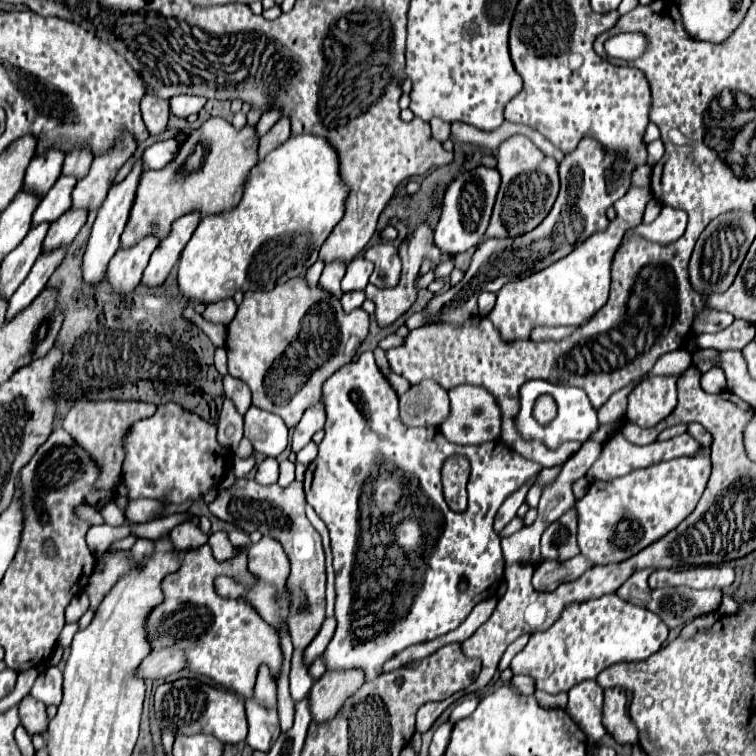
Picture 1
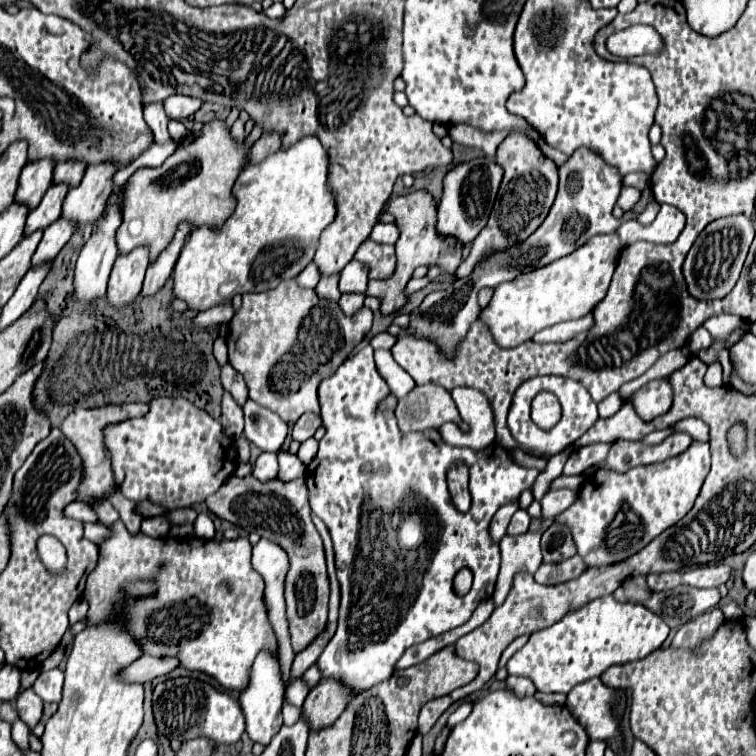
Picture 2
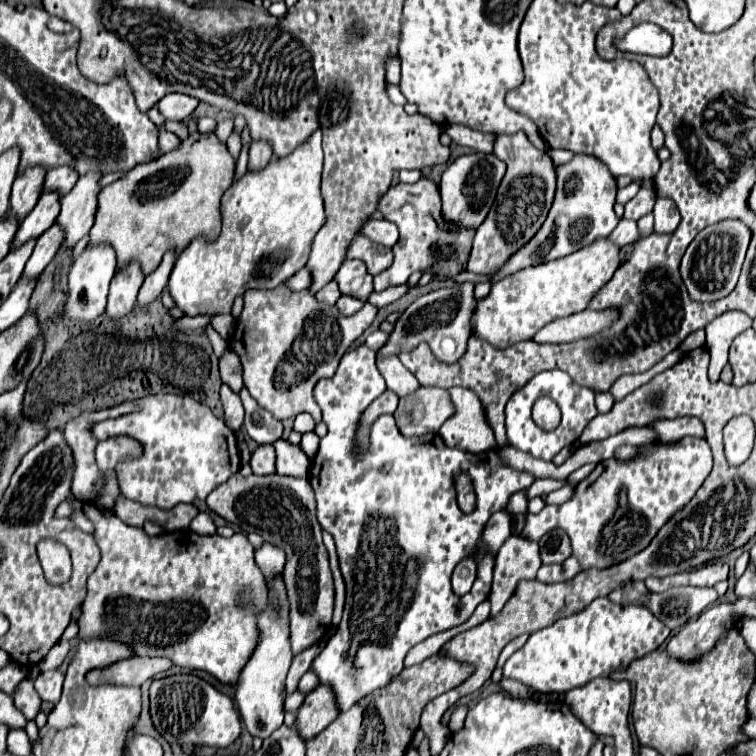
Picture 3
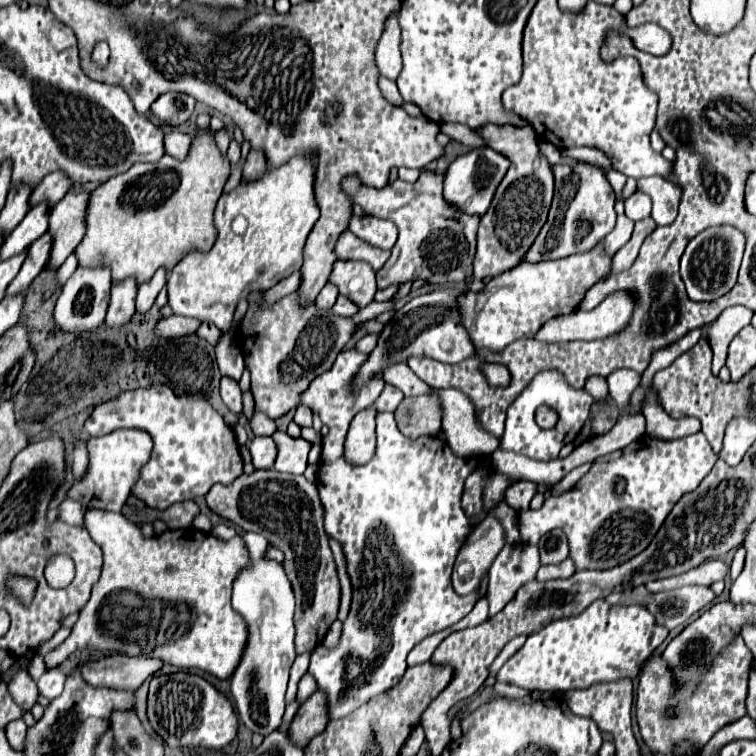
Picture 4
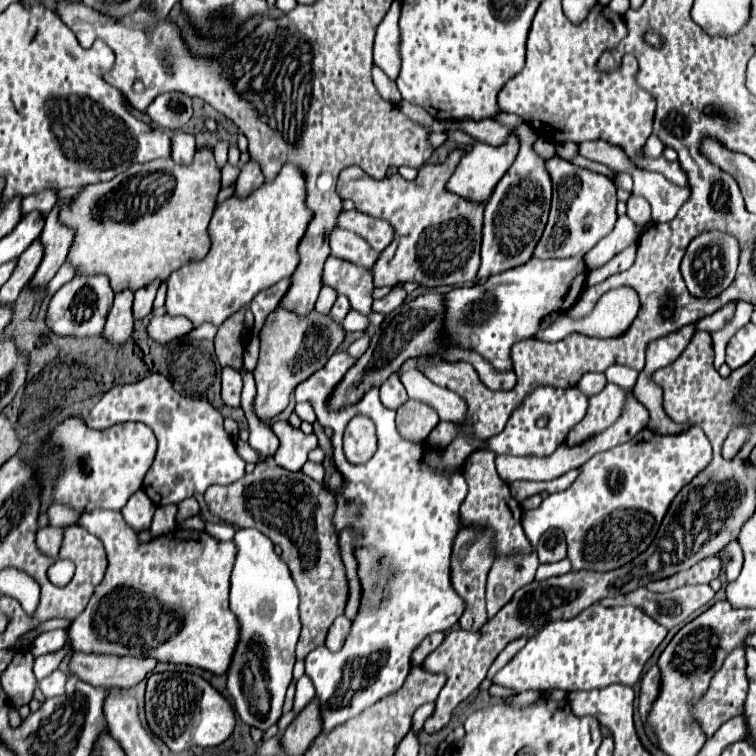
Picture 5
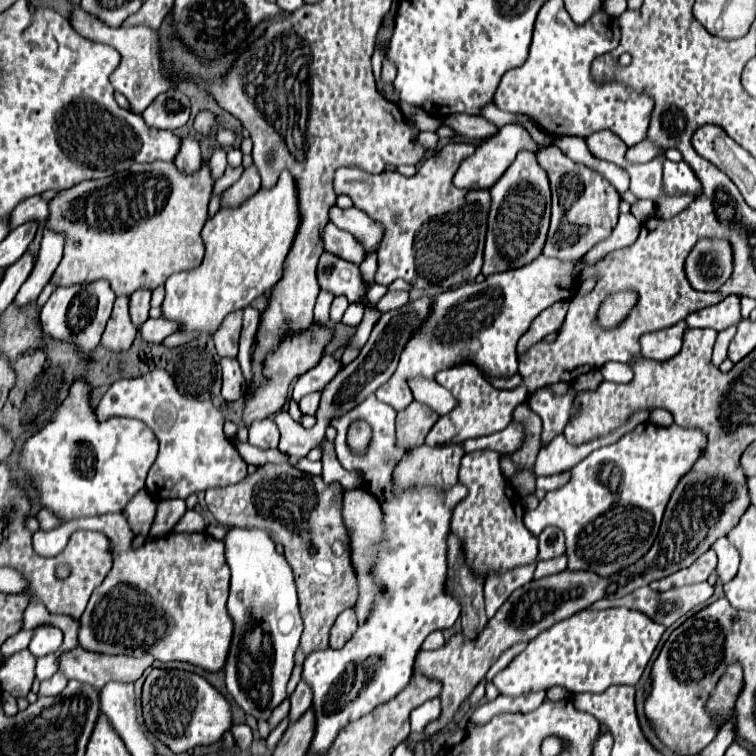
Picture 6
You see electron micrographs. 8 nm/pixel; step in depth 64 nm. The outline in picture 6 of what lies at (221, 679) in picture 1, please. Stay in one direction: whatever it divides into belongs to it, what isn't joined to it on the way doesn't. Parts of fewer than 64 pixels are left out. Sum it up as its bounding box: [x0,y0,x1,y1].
[34,512,234,672]

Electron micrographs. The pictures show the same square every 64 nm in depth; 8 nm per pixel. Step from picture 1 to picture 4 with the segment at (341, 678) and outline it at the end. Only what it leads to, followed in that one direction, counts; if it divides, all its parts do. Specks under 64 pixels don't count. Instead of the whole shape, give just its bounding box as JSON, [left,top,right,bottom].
[290,690,328,748]

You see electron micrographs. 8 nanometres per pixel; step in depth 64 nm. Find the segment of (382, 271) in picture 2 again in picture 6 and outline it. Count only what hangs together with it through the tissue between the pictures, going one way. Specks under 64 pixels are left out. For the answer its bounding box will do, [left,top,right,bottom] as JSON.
[322,222,366,264]

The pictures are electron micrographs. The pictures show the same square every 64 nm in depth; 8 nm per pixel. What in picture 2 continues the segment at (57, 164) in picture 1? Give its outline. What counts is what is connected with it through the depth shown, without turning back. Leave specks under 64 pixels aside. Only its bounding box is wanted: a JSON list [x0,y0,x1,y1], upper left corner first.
[16,158,56,210]

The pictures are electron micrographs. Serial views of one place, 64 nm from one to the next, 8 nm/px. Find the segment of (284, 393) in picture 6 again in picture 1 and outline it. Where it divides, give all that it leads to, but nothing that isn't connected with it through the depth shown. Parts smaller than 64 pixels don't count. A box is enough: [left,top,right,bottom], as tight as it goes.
[228,276,368,428]

